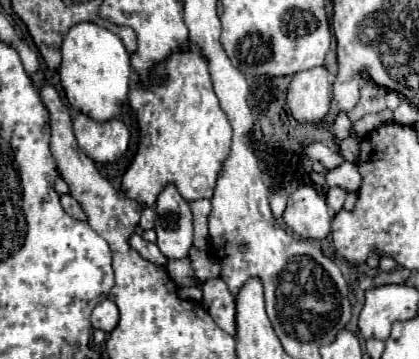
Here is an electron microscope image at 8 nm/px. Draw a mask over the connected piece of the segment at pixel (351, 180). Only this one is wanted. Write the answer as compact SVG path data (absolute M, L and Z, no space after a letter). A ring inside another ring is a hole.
M343 163L337 169L327 171L327 185L329 187L341 187L345 191L357 191L361 187L361 173L355 163Z

